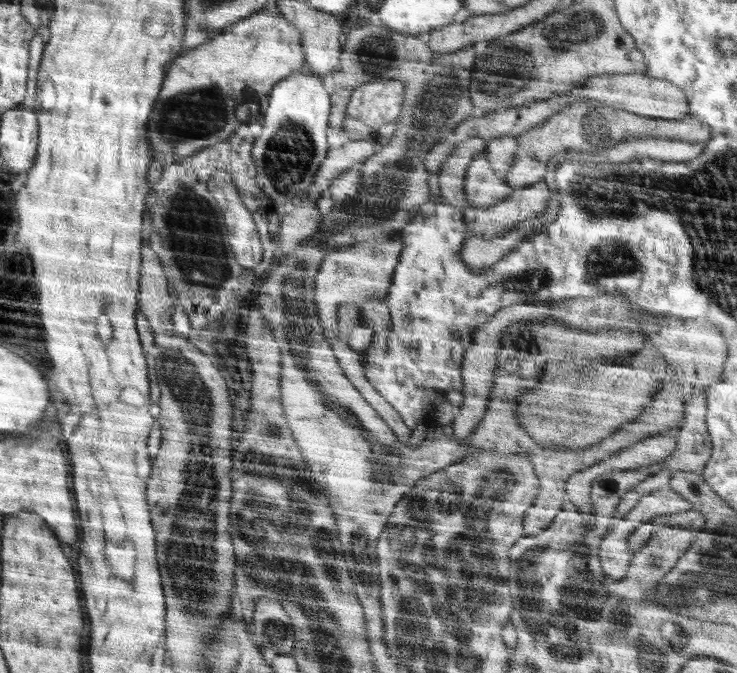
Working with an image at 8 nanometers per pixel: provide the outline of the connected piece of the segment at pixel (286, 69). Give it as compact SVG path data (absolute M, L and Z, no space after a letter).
M274 6L265 8L250 17L235 22L220 34L194 47L178 57L170 65L170 78L166 76L162 90L155 102L148 123L149 146L153 147L154 162L173 165L186 161L194 153L206 147L225 142L242 125L248 126L258 112L258 100L272 92L276 80L300 73L306 54L301 42L301 31L292 22L275 10Z

